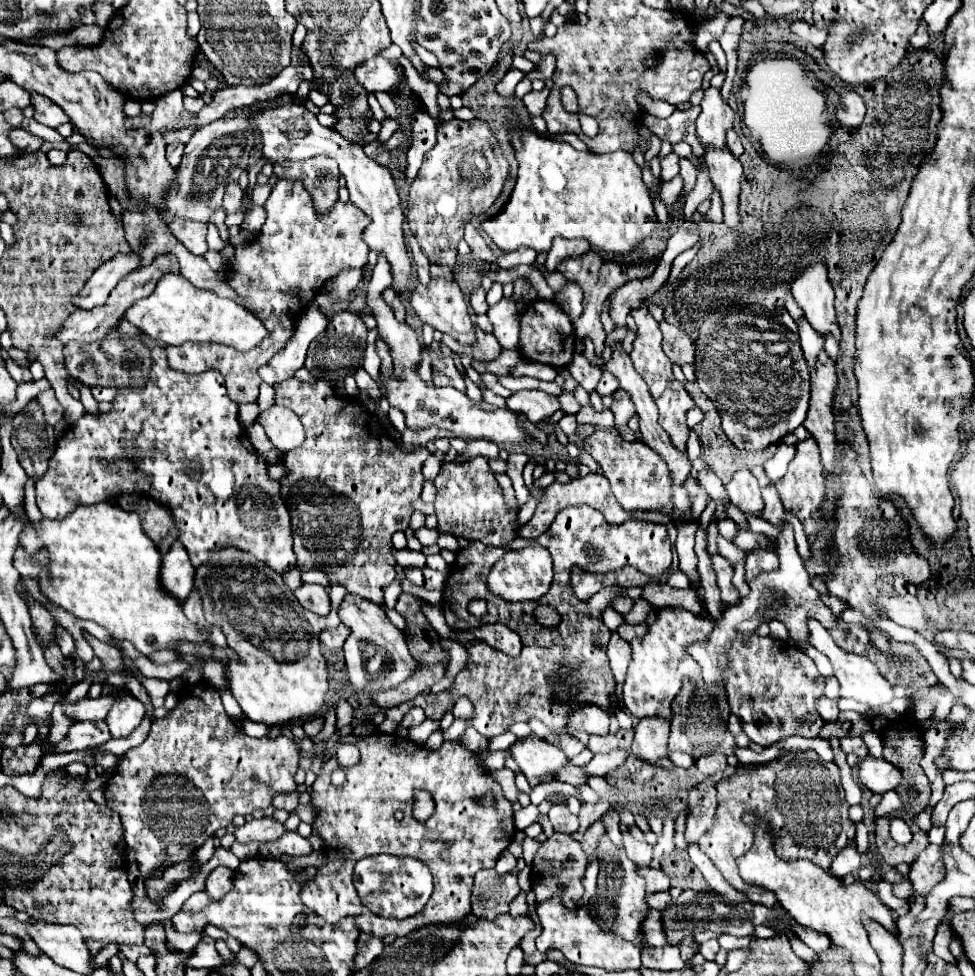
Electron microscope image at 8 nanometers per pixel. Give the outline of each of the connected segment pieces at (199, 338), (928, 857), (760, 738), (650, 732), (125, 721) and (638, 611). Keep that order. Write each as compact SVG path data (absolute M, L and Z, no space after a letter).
M172 273L164 275L148 297L132 303L122 317L132 325L136 325L138 329L142 329L148 337L164 345L184 345L188 341L192 343L212 341L230 345L246 353L268 335L264 323L236 301L220 299L210 291L196 289L182 275L172 275Z
M928 845L924 853L912 863L910 881L914 885L914 895L928 893L938 881L942 881L944 865L942 865L942 849L938 845Z
M750 633L746 639L736 635L728 651L728 667L724 671L728 701L734 715L740 717L744 733L750 741L770 747L790 735L818 737L824 725L814 701L824 691L824 677L818 673L814 661L788 641L760 637Z
M648 717L636 725L632 755L658 767L668 765L668 733L670 723L662 717Z
M120 689L114 695L114 705L106 717L106 723L110 727L110 733L112 737L126 737L130 735L144 719L144 705L134 697L130 695L126 689Z
M639 598L634 600L632 609L628 613L622 615L624 620L628 623L644 622L651 609L652 607L650 607L648 603L646 603L642 598Z

